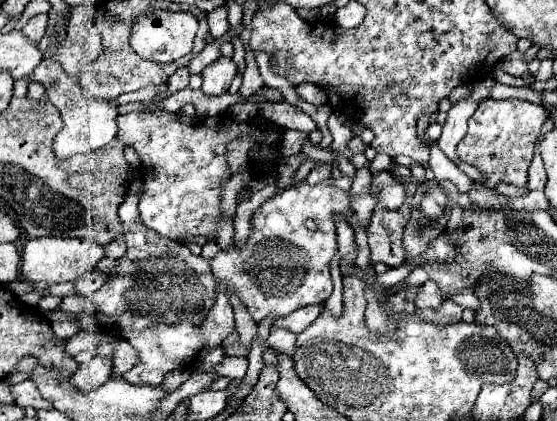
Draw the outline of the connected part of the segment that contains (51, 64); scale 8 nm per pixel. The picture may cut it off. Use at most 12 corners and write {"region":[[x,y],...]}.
{"region":[[51,47],[33,81],[59,109],[55,153],[101,149],[117,135],[117,103],[95,99]]}

